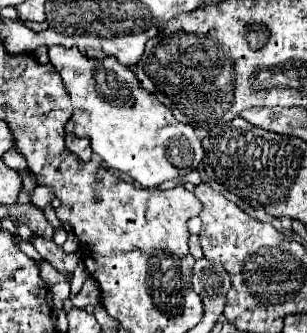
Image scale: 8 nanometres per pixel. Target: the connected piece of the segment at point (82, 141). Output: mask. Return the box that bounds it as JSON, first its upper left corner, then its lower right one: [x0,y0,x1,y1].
[66,134,92,162]

